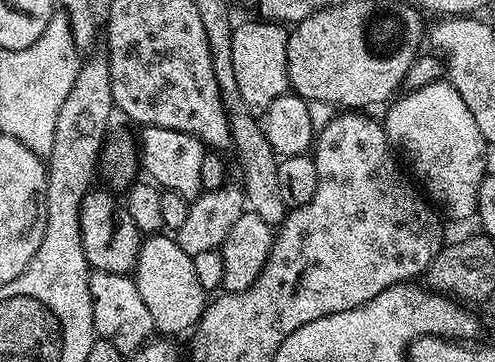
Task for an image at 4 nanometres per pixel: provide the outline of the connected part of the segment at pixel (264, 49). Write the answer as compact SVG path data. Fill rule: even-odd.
M254 18L246 24L238 23L231 38L231 62L235 62L235 82L243 93L250 112L263 114L275 98L290 91L287 74L287 42L290 29L286 25Z

